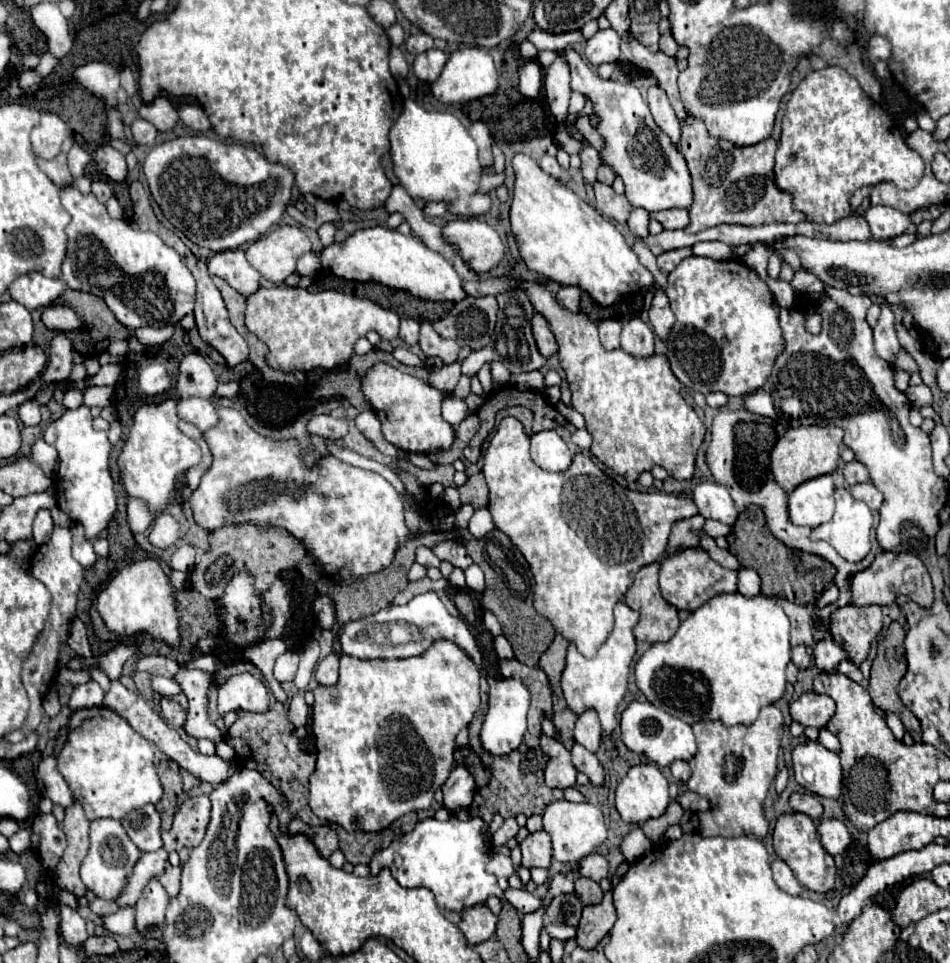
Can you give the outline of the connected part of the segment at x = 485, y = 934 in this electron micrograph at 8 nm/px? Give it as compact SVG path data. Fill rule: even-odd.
M486 906L468 908L464 912L450 912L444 910L444 916L460 928L460 932L466 936L468 944L480 944L494 936L496 930L496 914L492 914Z

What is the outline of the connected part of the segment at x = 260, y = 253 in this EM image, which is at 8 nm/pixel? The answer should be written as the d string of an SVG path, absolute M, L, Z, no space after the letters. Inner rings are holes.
M278 226L276 230L272 230L270 234L262 236L260 240L256 240L254 244L250 244L250 248L246 250L246 256L250 260L250 264L272 284L282 284L292 272L296 272L296 262L302 254L310 252L310 240L304 234L304 230L300 230L298 226Z

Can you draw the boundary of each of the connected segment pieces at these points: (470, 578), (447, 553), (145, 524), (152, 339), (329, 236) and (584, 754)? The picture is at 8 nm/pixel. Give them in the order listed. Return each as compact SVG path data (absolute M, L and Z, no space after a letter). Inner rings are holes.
M472 564L466 570L466 586L472 588L472 590L476 590L476 592L484 590L484 574L482 574L482 570L476 564Z
M446 540L446 542L440 542L432 548L432 552L440 558L440 560L448 560L452 562L452 566L458 566L462 570L466 570L470 564L472 564L472 558L468 556L466 548L458 542L452 542L452 540Z
M128 500L126 514L128 514L126 518L128 518L132 532L146 532L154 520L154 514L148 512L148 508L142 500Z
M164 326L164 328L138 328L134 330L134 336L142 344L162 344L174 334L174 326Z
M326 222L318 228L318 236L320 236L324 246L330 246L334 242L334 232L336 232L336 226L332 222Z
M574 744L574 748L572 748L572 764L576 766L578 772L584 772L590 778L592 784L600 786L604 782L604 770L602 770L598 758L592 752L588 752L584 746Z

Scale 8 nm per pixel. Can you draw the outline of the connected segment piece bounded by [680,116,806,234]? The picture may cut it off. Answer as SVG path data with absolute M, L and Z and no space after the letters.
M686 118L682 122L680 152L684 154L692 182L694 204L690 208L690 224L684 228L690 234L720 226L720 224L770 224L770 222L802 222L806 216L792 210L792 196L778 190L774 184L774 152L778 142L766 138L754 146L734 148L726 140L716 140L708 134L702 120Z

